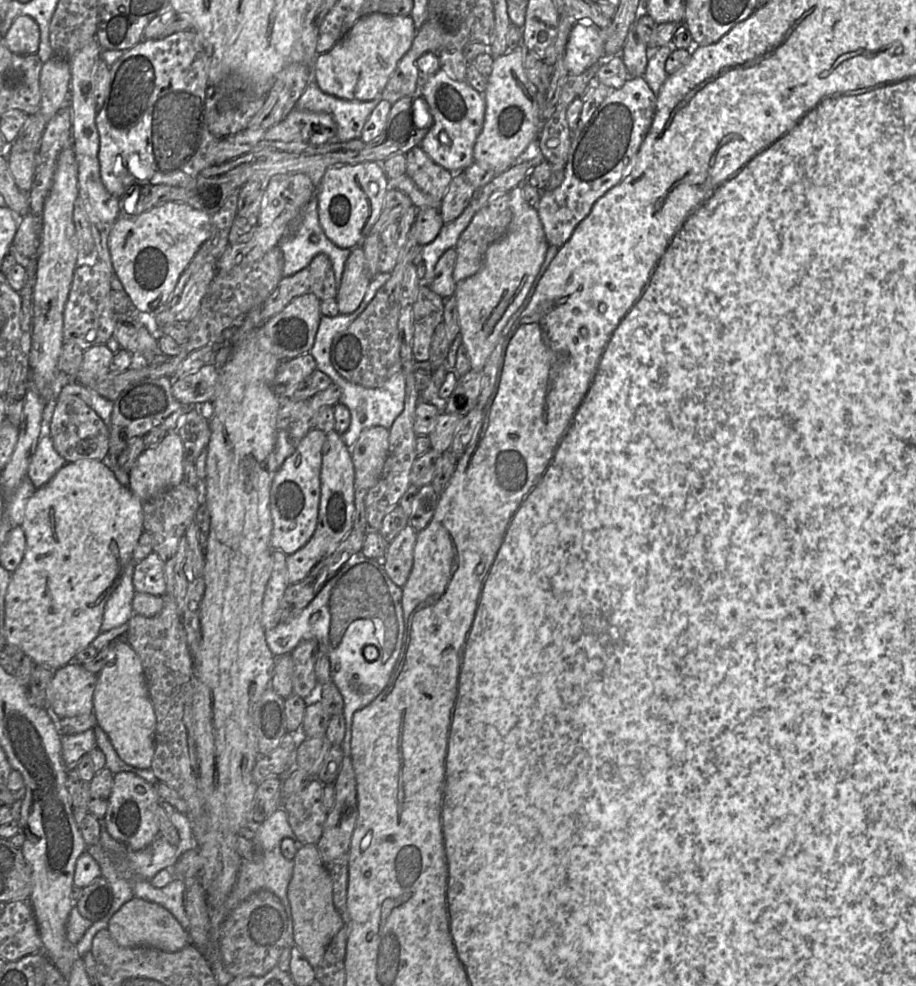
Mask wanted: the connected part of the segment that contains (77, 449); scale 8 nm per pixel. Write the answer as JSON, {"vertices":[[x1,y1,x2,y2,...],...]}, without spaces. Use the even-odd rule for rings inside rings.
{"vertices":[[57,394,50,423,53,446,66,462,105,460,109,455,109,431,103,420,76,396]]}

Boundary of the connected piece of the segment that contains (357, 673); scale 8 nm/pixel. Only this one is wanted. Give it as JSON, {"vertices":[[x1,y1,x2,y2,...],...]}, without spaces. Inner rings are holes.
{"vertices":[[359,552,344,564,297,617,265,630,267,645,276,657,290,654,306,640,316,640,326,649,331,681,344,701,346,732,341,744,344,756,351,757,355,712,369,705,386,688,399,658,405,631,401,599,402,587,393,583,384,565]]}

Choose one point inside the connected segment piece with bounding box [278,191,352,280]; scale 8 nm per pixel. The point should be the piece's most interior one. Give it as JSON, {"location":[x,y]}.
{"location":[299,248]}

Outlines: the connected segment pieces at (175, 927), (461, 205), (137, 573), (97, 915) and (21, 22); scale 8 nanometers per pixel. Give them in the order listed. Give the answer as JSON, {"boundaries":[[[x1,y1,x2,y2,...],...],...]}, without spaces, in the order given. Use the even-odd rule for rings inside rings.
{"boundaries":[[[133,897,110,918,107,930,122,947,147,946,165,952,177,952,190,944,187,930,163,906,141,898]],[[462,173,453,175,439,207,439,214,444,224,453,222,461,215,470,204,476,191]],[[153,551,143,560,135,563,133,573,135,592,163,597,167,591,164,562]],[[99,877,82,889,76,906,83,917,95,922,108,913,112,901,111,886,105,878]],[[18,16,4,38,9,50,16,55,37,54,40,42,39,25,30,16]]]}

